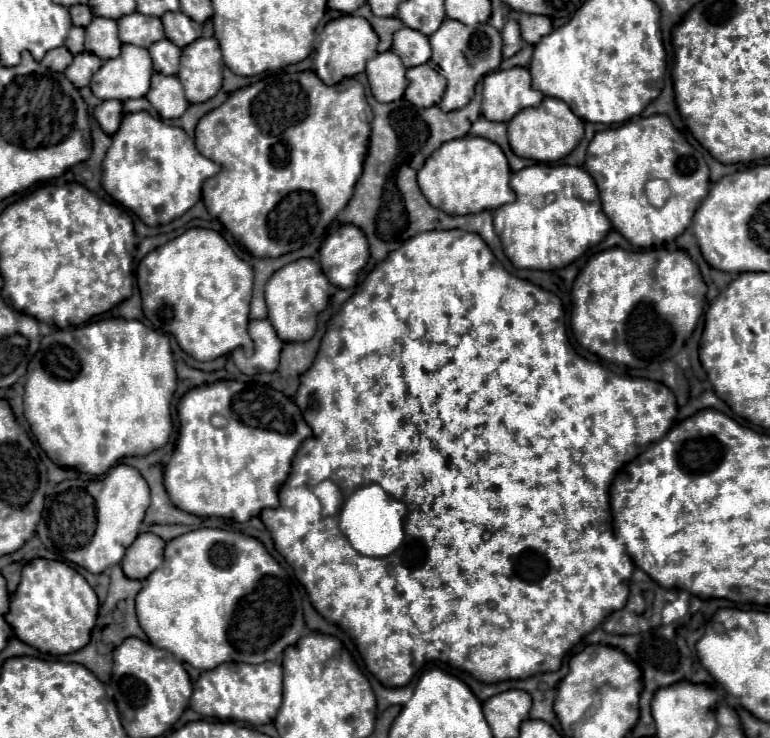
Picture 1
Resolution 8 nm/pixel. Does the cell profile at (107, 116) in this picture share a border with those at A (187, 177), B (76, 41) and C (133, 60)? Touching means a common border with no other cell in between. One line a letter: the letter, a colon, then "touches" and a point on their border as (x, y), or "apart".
A: touches (118, 125)
B: apart
C: touches (114, 98)

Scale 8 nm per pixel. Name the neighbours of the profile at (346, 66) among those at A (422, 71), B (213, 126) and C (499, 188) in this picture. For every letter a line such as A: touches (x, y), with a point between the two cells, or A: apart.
A: apart
B: touches (326, 83)
C: apart

